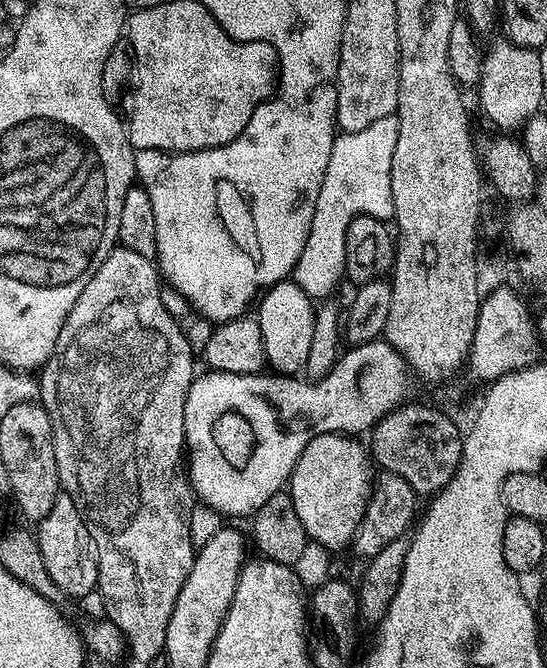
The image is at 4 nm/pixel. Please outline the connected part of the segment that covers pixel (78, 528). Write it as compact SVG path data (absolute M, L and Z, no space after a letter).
M61 494L50 509L50 514L38 522L34 535L42 562L46 562L46 574L52 579L53 589L57 593L65 592L68 596L83 598L97 591L100 582L100 571L96 561L96 547L92 545L92 535L88 523L80 516L74 498Z

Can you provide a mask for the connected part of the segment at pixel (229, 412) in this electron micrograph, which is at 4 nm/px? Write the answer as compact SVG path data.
M367 340L365 344L353 344L347 350L349 352L345 351L327 375L317 382L292 374L243 376L208 370L205 376L197 375L186 394L184 407L184 447L190 461L193 493L221 517L251 517L262 502L267 502L291 481L302 450L315 436L327 432L367 433L385 414L399 408L405 399L404 387L408 384L410 372L387 340Z

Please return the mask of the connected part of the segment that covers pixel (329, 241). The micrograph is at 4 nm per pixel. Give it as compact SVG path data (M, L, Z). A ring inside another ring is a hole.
M396 115L378 118L366 130L357 132L340 132L334 146L330 150L330 162L326 162L326 174L322 178L322 190L318 190L318 202L314 206L314 222L310 222L310 234L306 238L306 246L302 246L302 254L296 263L291 279L314 302L324 302L340 280L345 279L344 263L346 262L346 230L355 216L373 216L385 222L391 221L396 214L390 170L394 162L394 146L398 146L398 126L400 120Z

